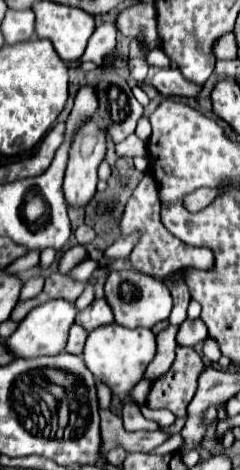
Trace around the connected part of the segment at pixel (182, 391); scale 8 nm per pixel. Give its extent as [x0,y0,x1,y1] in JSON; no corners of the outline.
[147,347,205,417]

